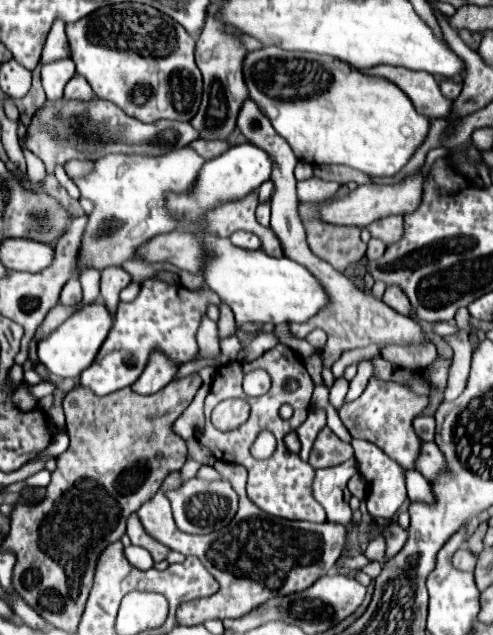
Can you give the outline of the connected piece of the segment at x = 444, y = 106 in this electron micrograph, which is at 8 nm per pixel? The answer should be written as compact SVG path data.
M380 66L362 72L392 80L412 100L416 110L428 118L448 118L454 110L454 100L446 98L440 92L438 80L428 72L416 72L416 70L394 68L394 66Z

